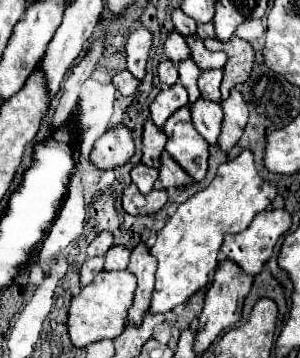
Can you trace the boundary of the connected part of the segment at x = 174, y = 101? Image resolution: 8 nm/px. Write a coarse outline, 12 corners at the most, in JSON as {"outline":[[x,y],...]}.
{"outline":[[182,84],[162,90],[150,104],[152,122],[162,128],[174,110],[188,104]]}

